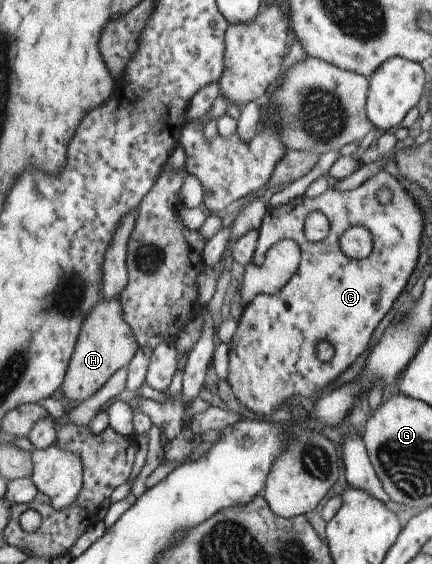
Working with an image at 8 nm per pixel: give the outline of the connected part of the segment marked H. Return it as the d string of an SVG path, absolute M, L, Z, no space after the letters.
M102 299L83 319L73 354L71 355L63 382L59 387L62 398L83 401L96 393L111 375L128 362L137 352L135 336L123 320L123 311L118 299Z

